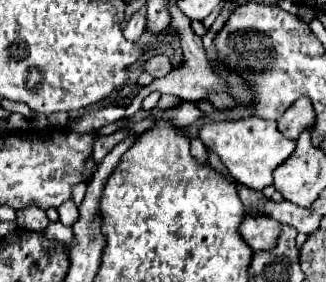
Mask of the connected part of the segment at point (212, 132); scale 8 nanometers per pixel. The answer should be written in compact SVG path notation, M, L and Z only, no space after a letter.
M257 116L235 120L235 122L207 122L201 130L201 140L207 148L211 148L215 154L219 154L221 162L229 170L229 174L245 188L251 190L263 190L273 184L273 170L281 166L295 150L297 142L285 138L277 122L263 120Z

